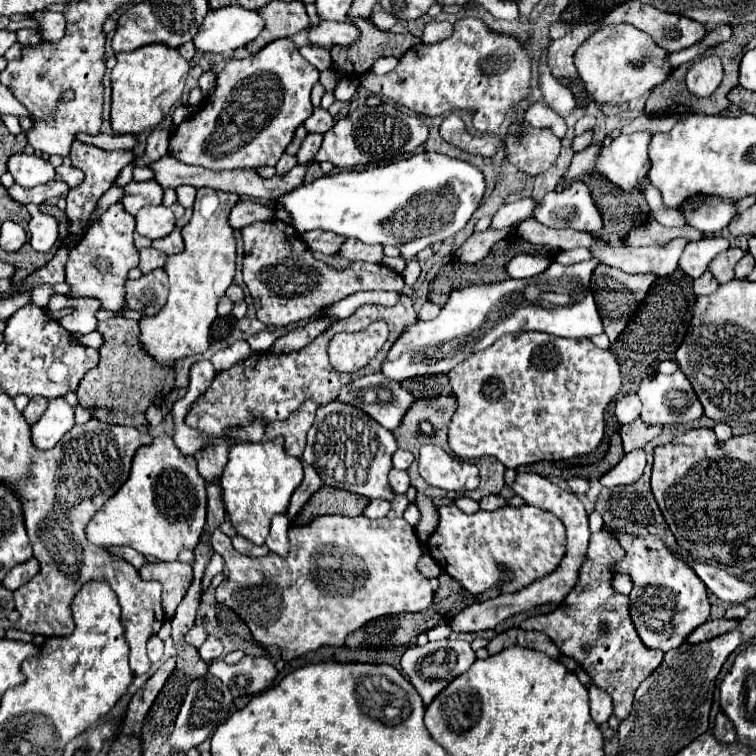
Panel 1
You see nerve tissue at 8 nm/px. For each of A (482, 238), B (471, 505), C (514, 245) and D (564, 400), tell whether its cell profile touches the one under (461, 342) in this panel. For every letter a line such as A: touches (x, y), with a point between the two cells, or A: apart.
A: apart
B: apart
C: touches (470, 285)
D: touches (517, 334)

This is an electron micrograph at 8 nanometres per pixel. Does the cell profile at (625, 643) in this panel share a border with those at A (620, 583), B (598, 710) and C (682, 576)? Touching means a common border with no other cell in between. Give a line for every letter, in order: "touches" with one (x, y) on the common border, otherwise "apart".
A: touches (613, 588)
B: touches (606, 694)
C: touches (637, 632)

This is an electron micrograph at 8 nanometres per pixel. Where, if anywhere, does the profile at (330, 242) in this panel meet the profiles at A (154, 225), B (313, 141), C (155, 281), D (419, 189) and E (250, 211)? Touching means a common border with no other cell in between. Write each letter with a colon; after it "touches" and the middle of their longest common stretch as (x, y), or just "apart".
A: apart
B: apart
C: apart
D: touches (325, 231)
E: apart

